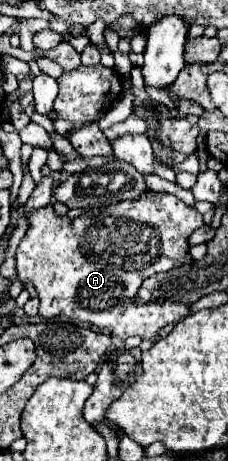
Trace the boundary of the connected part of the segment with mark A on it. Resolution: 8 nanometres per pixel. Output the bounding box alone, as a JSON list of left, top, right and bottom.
[17,191,201,341]

